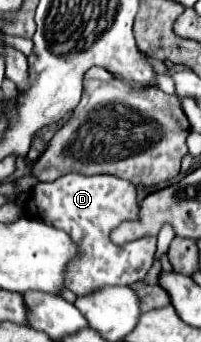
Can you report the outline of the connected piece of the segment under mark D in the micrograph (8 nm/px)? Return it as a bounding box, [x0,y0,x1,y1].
[25,175,155,295]

